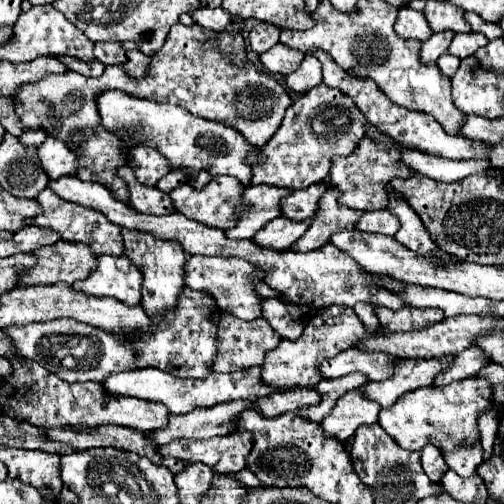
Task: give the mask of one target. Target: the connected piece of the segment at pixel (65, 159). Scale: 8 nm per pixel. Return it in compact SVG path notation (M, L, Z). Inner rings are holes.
M46 136L46 140L38 148L38 158L50 178L76 174L76 158L60 138Z

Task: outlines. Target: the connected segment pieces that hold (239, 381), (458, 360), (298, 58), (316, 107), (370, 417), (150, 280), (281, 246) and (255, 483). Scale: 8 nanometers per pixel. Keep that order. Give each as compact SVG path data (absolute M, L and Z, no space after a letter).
M252 366L252 368L244 368L244 370L236 370L230 374L218 374L212 372L206 378L176 378L174 374L156 370L156 368L142 368L142 370L132 370L132 372L120 372L120 374L112 374L104 384L102 384L110 394L118 394L118 396L134 396L134 398L142 398L142 400L150 400L150 402L160 402L164 404L172 414L186 414L190 410L196 408L210 408L222 402L232 402L232 400L258 400L264 398L280 388L276 386L268 386L262 382L262 370L260 366Z
M472 346L460 354L456 354L452 366L438 374L434 380L434 386L446 386L450 382L456 380L464 380L464 378L474 378L484 366L488 366L492 360L488 354L484 354L482 350L478 350L478 346Z
M276 44L276 46L272 46L272 50L264 52L260 56L260 60L268 72L272 72L272 74L278 72L278 74L286 76L286 74L292 74L300 66L300 62L304 60L304 54L300 50L292 50L284 44Z
M318 84L296 100L284 114L282 126L272 140L258 148L258 154L250 154L250 160L264 158L252 166L252 184L270 184L288 190L308 188L322 182L332 166L334 156L350 156L360 140L366 136L368 120L358 110L356 102L336 88Z
M354 388L344 394L344 398L340 398L330 416L322 420L322 428L328 436L336 436L340 442L346 442L358 426L378 422L378 412L380 406L366 398L360 388Z
M122 228L122 240L124 240L124 254L140 266L144 274L142 282L142 308L148 316L168 312L176 306L176 298L184 286L184 264L188 260L186 252L182 250L180 242L162 240L152 234L144 234L140 230L126 230Z
M280 216L280 218L268 222L252 240L258 246L268 246L274 250L286 250L304 234L304 230L308 230L308 222L312 222L312 218L294 222L294 220Z
M244 468L242 472L238 472L238 474L230 474L232 478L236 478L236 480L242 480L248 488L258 488L258 486L262 486L260 484L260 480L256 478L256 474L254 472L250 472L248 468Z

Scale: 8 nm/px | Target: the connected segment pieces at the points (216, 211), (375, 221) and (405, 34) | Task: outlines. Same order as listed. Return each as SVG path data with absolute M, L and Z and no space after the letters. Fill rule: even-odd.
M216 176L212 180L212 186L204 186L204 190L192 190L192 186L180 184L178 188L174 188L170 192L170 198L174 202L174 208L178 212L182 212L186 218L196 220L196 222L200 222L204 226L230 230L232 226L236 226L236 220L238 220L240 212L246 208L242 192L244 192L244 188L236 178L232 178L232 176Z
M386 208L384 210L374 210L374 212L364 212L364 216L358 222L358 230L360 232L368 232L368 234L386 234L386 236L394 236L398 232L398 218L392 216Z
M404 6L404 10L398 12L398 20L394 24L394 30L400 38L414 38L414 40L428 40L434 32L428 26L424 14L412 10L410 6Z

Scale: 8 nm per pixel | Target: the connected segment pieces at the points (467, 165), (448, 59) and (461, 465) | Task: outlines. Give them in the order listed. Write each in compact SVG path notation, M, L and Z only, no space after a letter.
M404 150L404 164L436 182L458 182L470 174L484 172L490 168L486 158L470 158L470 160L446 160L440 156L430 156L416 150Z
M442 54L442 56L438 58L438 66L440 66L440 70L442 70L448 78L452 78L452 76L456 74L458 64L460 64L460 60L454 58L452 54Z
M480 444L468 448L468 450L464 450L464 448L454 450L452 454L444 454L444 458L446 458L450 470L454 470L458 476L464 476L464 478L474 476L478 466L484 462L482 446Z

